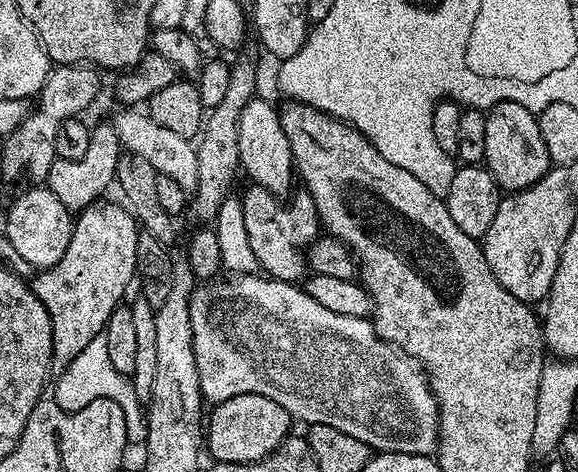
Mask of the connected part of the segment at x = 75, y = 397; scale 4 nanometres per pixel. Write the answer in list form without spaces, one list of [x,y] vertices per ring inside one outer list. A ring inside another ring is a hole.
[[[102,332],[90,339],[90,343],[86,345],[74,357],[69,365],[65,366],[55,383],[53,382],[52,396],[55,403],[60,409],[68,413],[77,413],[90,403],[98,400],[107,400],[116,402],[119,405],[120,412],[126,419],[127,439],[131,446],[145,444],[148,440],[148,425],[146,413],[142,402],[137,399],[134,393],[131,380],[116,370],[109,360],[107,350],[107,338]]]

